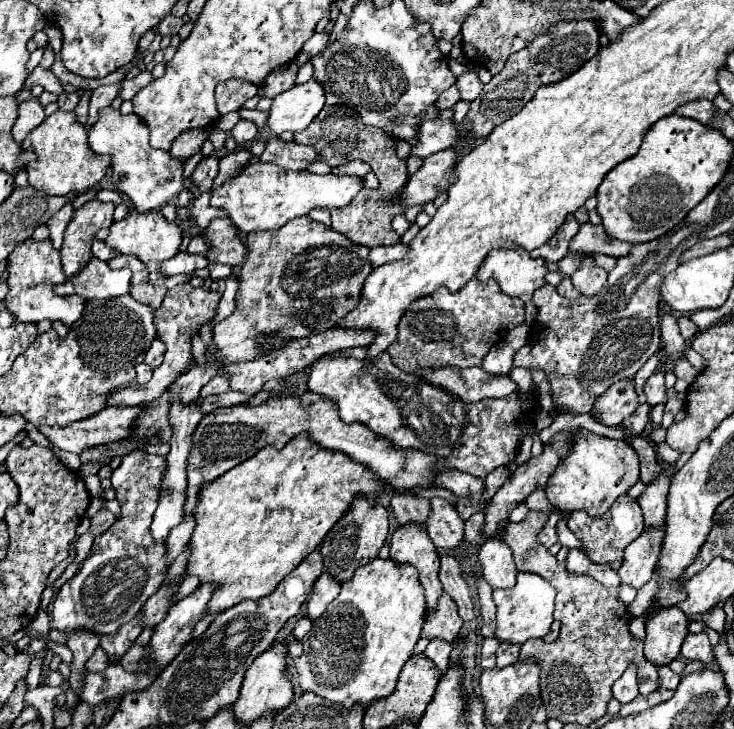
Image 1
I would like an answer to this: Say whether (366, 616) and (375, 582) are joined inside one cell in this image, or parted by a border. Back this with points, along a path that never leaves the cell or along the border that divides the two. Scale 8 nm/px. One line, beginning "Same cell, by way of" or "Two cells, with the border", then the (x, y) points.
Same cell, by way of (374, 600)

